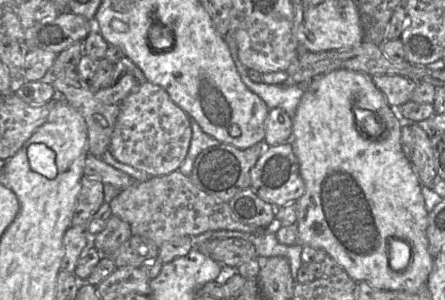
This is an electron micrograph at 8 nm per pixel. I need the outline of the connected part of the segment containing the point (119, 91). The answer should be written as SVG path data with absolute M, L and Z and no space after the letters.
M123 57L114 64L114 69L109 85L100 90L91 90L88 81L82 79L76 70L64 71L64 74L62 76L57 76L52 81L52 86L56 90L56 94L58 94L58 96L61 96L70 106L75 108L82 115L87 127L89 154L97 158L101 158L101 156L109 148L113 129L123 101L130 93L137 90L145 82L145 75L139 69L139 67L137 67L129 58Z

